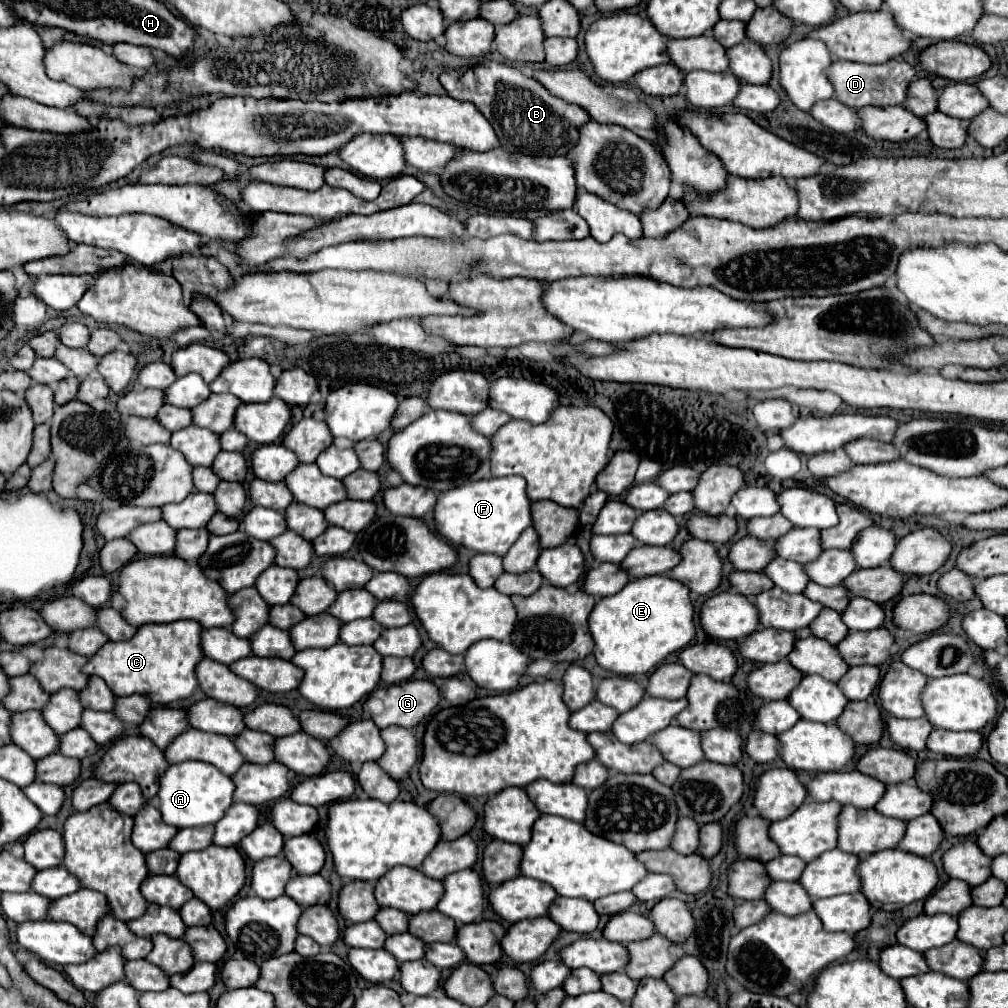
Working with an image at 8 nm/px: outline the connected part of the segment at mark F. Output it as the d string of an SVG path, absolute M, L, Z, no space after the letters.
M490 477L440 491L434 505L434 523L436 533L454 547L462 545L476 553L504 555L518 535L532 525L526 481L522 477Z

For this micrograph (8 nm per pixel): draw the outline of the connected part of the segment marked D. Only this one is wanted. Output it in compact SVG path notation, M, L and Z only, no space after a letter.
M890 59L880 65L866 65L866 63L852 63L852 61L834 61L828 69L826 75L830 83L834 85L834 95L840 103L844 103L850 109L858 109L864 105L902 105L906 99L908 85L912 77L916 75L916 69L908 65L902 59Z

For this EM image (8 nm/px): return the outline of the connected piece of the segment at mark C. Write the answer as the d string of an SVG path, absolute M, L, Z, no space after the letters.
M178 621L166 625L142 625L136 629L134 639L128 641L108 641L94 653L82 667L86 675L98 675L106 681L114 695L144 695L152 703L172 703L176 699L186 699L198 687L194 675L196 663L202 659L202 649L198 635L202 633L200 623Z

